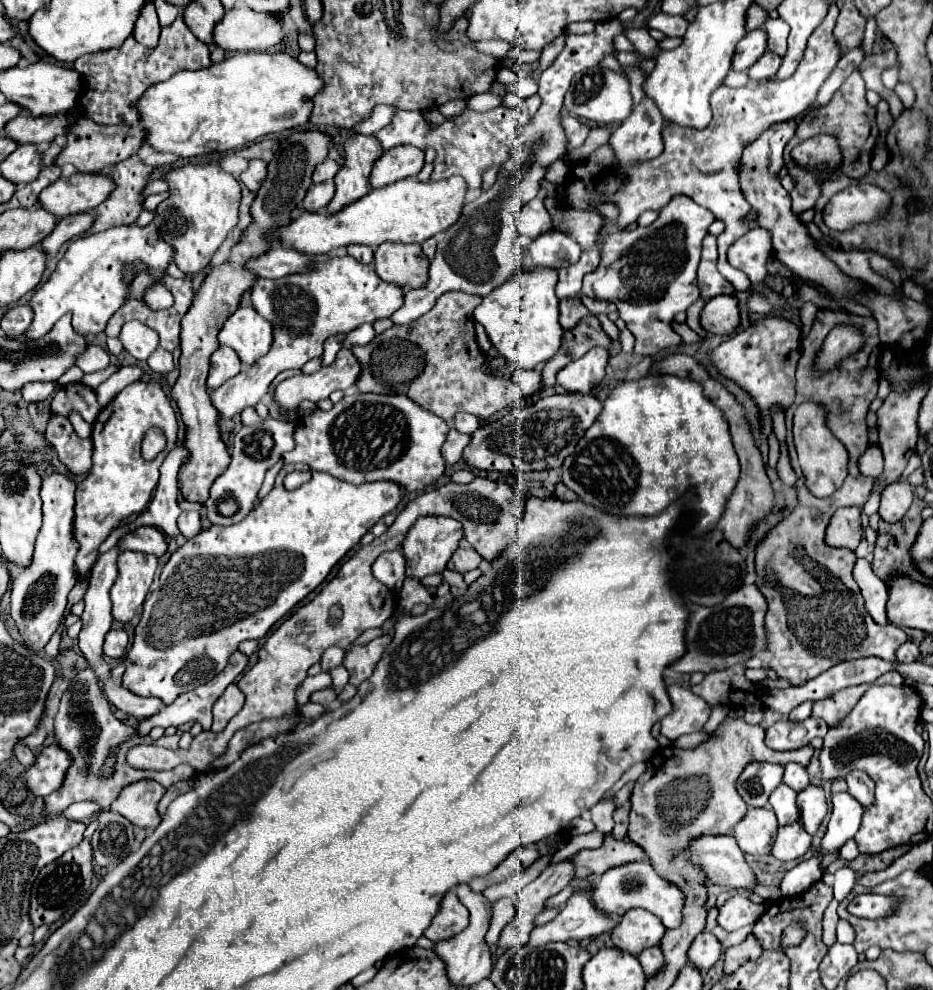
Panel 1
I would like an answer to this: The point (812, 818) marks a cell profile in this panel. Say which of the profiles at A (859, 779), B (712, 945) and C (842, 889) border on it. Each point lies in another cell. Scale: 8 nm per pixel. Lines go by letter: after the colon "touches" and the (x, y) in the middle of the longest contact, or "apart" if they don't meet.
A: apart
B: apart
C: apart

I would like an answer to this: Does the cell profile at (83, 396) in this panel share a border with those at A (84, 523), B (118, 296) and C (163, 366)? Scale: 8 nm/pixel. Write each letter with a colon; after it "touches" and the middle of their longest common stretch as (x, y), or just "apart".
A: touches (97, 416)
B: apart
C: apart

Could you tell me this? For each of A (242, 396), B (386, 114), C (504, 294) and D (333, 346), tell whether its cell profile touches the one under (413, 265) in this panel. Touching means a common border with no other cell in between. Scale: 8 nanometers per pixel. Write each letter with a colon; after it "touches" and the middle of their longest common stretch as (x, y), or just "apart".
A: touches (385, 280)
B: apart
C: apart
D: apart

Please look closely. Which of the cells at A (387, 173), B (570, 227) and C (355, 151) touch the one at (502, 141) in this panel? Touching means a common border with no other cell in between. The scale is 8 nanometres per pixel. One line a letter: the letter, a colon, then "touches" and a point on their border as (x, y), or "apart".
A: touches (406, 144)
B: apart
C: touches (379, 142)

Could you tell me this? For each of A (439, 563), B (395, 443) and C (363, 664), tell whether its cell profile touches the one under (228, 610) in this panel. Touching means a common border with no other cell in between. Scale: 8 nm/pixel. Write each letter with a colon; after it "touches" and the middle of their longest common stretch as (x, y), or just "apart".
A: apart
B: touches (346, 480)
C: apart

